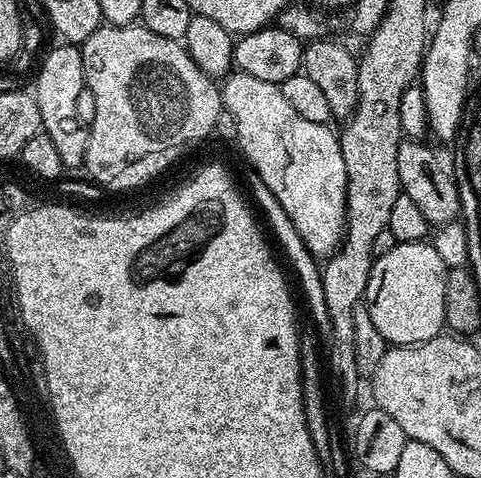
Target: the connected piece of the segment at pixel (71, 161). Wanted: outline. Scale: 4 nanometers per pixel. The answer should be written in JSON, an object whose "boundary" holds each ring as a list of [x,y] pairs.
{"boundary":[[[61,46],[54,48],[46,56],[42,69],[38,72],[36,95],[40,106],[42,132],[56,142],[56,151],[60,154],[63,169],[81,169],[86,162],[86,147],[89,131],[77,120],[78,99],[84,96],[84,70],[82,54],[77,47]]]}

